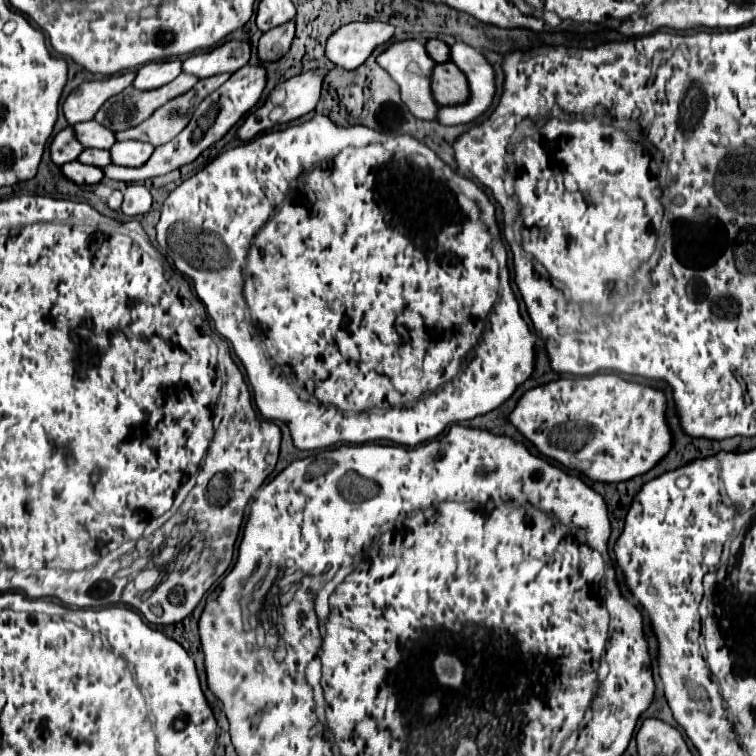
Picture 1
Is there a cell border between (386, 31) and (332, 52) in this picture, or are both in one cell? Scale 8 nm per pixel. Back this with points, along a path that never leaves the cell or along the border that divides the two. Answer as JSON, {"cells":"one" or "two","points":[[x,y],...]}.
{"cells":"one","points":[[334,48]]}

